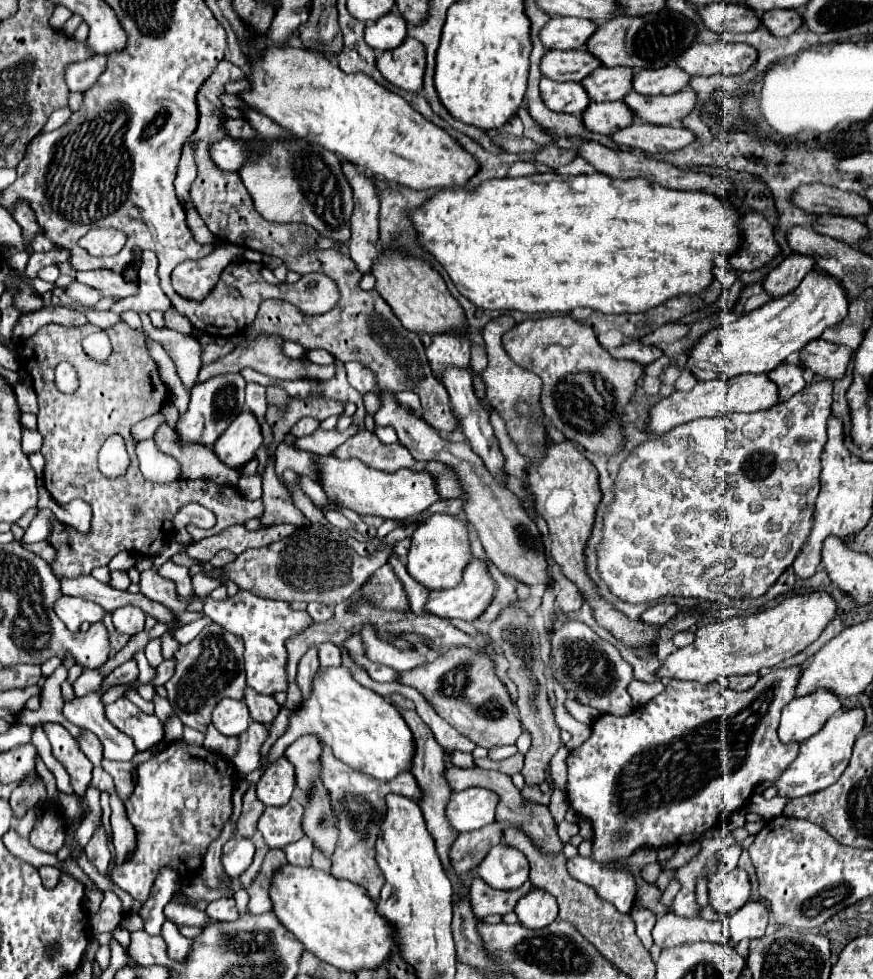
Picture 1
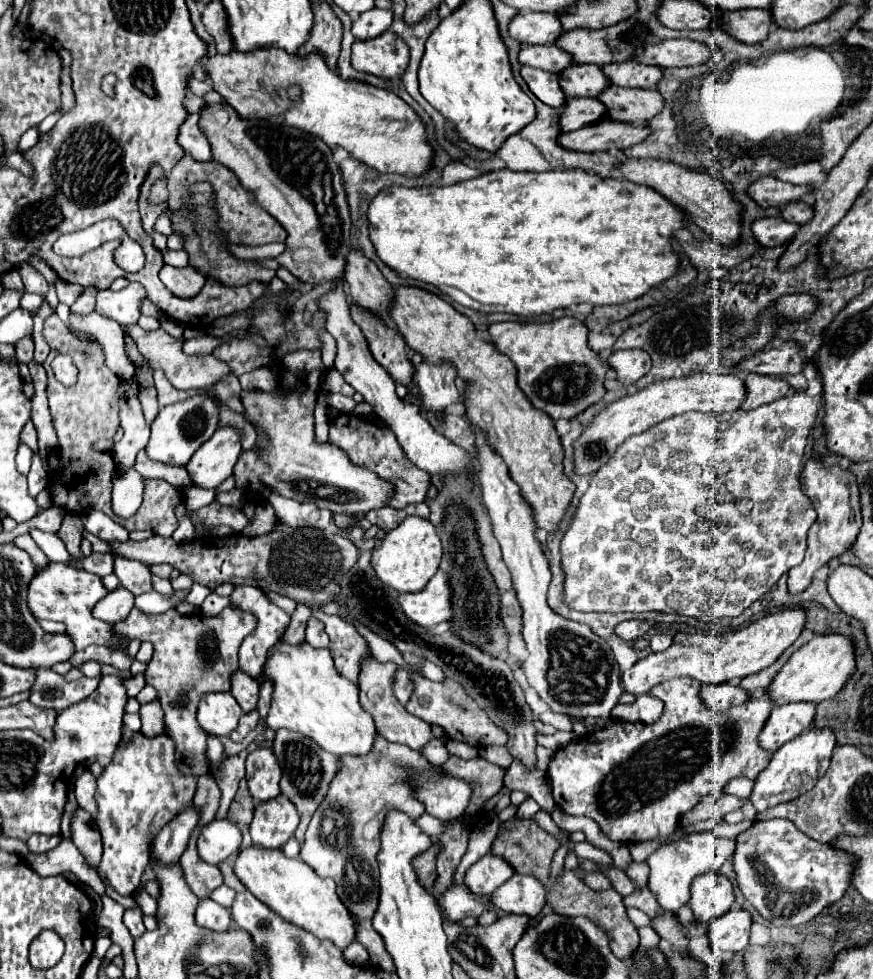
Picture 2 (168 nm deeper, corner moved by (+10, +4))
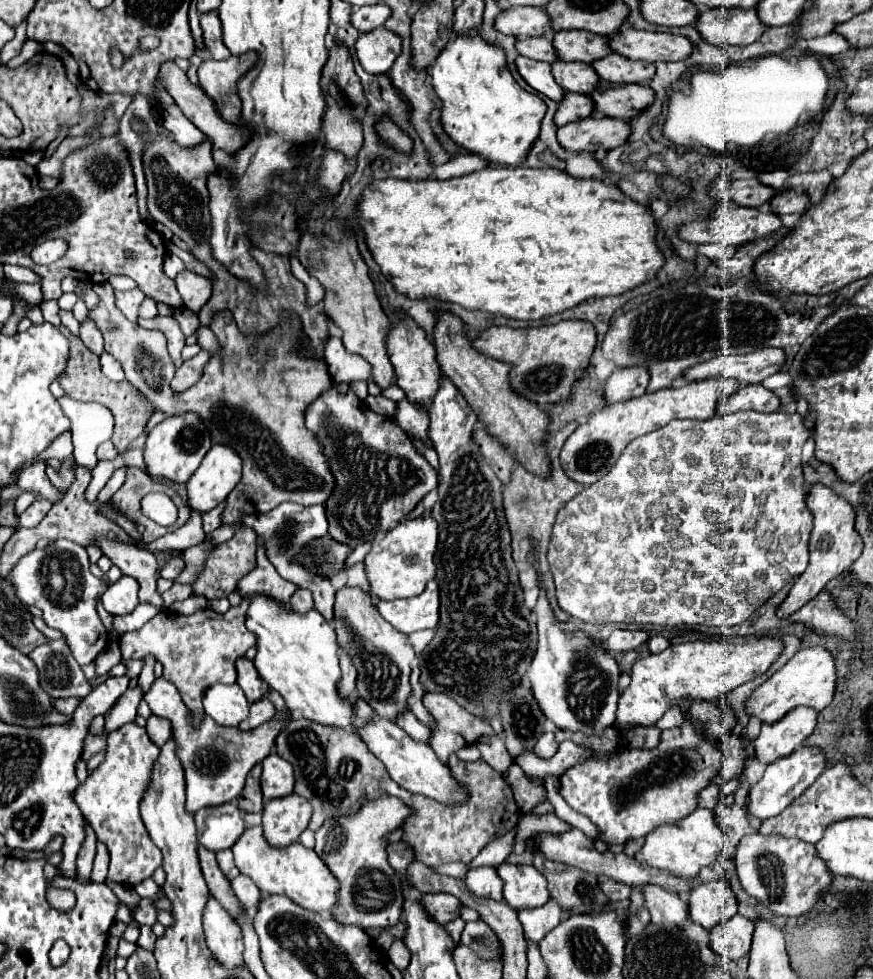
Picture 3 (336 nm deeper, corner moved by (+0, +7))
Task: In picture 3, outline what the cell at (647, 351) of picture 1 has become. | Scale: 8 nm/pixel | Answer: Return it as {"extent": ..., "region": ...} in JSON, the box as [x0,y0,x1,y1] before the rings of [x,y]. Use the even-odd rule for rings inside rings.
{"extent":[602,366,648,404],"region":[[[640,366],[628,370],[614,370],[604,384],[602,398],[608,404],[638,398],[646,392],[646,386],[648,386],[648,374]]]}

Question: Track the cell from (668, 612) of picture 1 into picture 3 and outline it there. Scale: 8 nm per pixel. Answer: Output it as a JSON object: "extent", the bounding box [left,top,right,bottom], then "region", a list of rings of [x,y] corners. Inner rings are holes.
{"extent":[602,630,648,654],"region":[[[614,630],[604,642],[602,648],[608,654],[618,654],[618,652],[628,652],[638,648],[648,640],[648,634],[644,630]]]}

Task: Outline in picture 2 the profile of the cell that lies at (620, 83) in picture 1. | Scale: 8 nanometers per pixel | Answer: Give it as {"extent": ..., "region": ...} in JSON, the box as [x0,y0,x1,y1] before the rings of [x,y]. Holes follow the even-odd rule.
{"extent":[558,63,610,97],"region":[[[576,63],[564,69],[558,77],[566,97],[598,97],[606,87],[610,87],[610,79],[598,65]]]}

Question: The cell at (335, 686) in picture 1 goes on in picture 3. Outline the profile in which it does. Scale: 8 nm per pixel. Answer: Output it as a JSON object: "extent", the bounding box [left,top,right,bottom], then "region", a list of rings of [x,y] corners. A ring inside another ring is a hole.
{"extent":[246,594,356,728],"region":[[[256,594],[248,606],[246,628],[256,634],[258,652],[254,666],[260,678],[282,694],[286,708],[292,714],[328,726],[352,728],[352,702],[356,698],[344,700],[338,696],[338,642],[334,628],[322,618],[322,614],[318,614],[318,610],[312,608],[306,614],[298,614],[286,602],[266,594]]]}

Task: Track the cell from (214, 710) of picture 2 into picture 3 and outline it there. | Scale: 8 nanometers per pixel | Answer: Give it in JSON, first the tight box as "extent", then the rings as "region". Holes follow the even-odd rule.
{"extent":[204,684,250,726],"region":[[[214,684],[204,694],[204,712],[220,726],[238,726],[248,718],[250,702],[238,684]]]}

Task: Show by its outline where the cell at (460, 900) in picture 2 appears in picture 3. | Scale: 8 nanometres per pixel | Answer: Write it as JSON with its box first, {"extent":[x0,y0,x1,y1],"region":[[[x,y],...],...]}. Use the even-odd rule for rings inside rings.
{"extent":[420,894,462,924],"region":[[[424,894],[420,902],[426,914],[438,924],[448,924],[450,920],[458,918],[458,906],[462,906],[460,900],[450,894]]]}

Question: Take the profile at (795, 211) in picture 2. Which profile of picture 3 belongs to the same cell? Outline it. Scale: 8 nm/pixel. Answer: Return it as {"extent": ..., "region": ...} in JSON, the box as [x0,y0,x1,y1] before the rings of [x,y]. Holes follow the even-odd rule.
{"extent":[770,188,810,216],"region":[[[786,188],[784,192],[778,192],[770,200],[770,210],[778,216],[782,214],[802,214],[808,208],[810,200],[804,192],[796,192],[792,188]]]}

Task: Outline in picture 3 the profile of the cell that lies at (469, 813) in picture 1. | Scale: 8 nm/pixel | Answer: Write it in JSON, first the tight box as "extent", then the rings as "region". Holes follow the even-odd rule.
{"extent":[352,716,466,802],"region":[[[352,716],[356,734],[362,738],[362,742],[366,742],[368,750],[378,760],[382,760],[390,778],[398,786],[402,786],[404,790],[414,792],[414,794],[424,794],[424,796],[436,798],[438,802],[452,802],[452,800],[460,802],[460,798],[466,796],[466,790],[462,790],[462,786],[458,786],[458,782],[454,782],[454,778],[450,778],[448,766],[442,766],[442,762],[438,762],[438,756],[434,754],[434,750],[430,750],[430,746],[424,742],[412,740],[396,722],[376,716],[376,718],[364,722],[362,726],[356,726],[354,720],[356,720],[356,716]]]}

